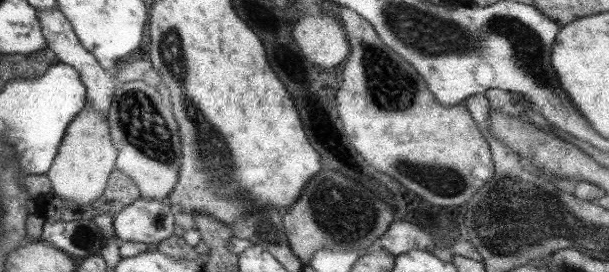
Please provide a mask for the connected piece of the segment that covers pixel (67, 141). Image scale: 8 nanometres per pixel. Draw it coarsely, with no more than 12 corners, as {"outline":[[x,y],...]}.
{"outline":[[86,100],[44,174],[87,204],[117,156],[106,116]]}

